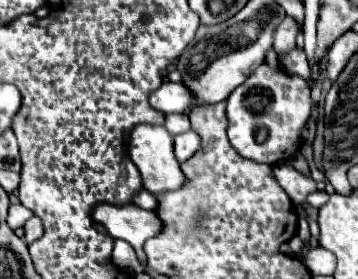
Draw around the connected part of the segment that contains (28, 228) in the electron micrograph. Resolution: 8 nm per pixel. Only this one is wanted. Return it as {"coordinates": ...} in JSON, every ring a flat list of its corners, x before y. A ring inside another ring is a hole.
{"coordinates":[[32,216,26,224,24,224,24,232,26,232,26,236,24,236,24,240,28,242,28,244,32,244,34,240,38,240,38,238,42,238,42,234,44,234,44,228,42,228,42,222,36,218,36,216]]}

